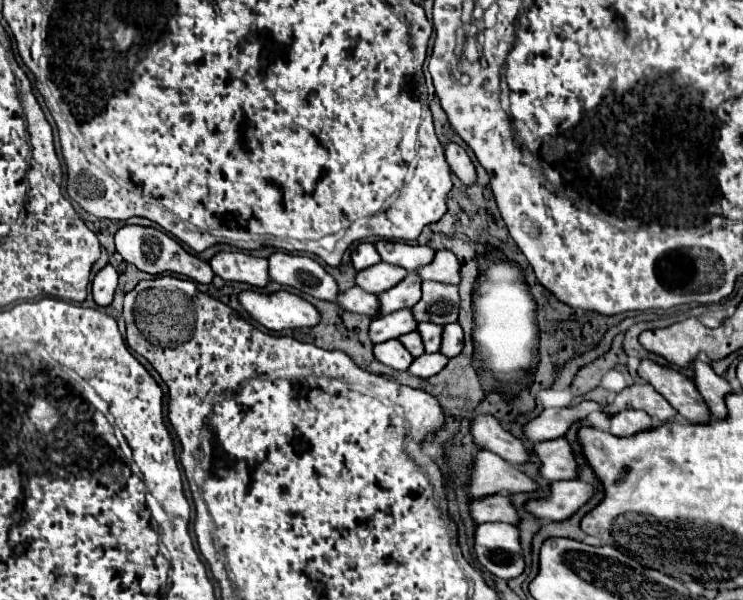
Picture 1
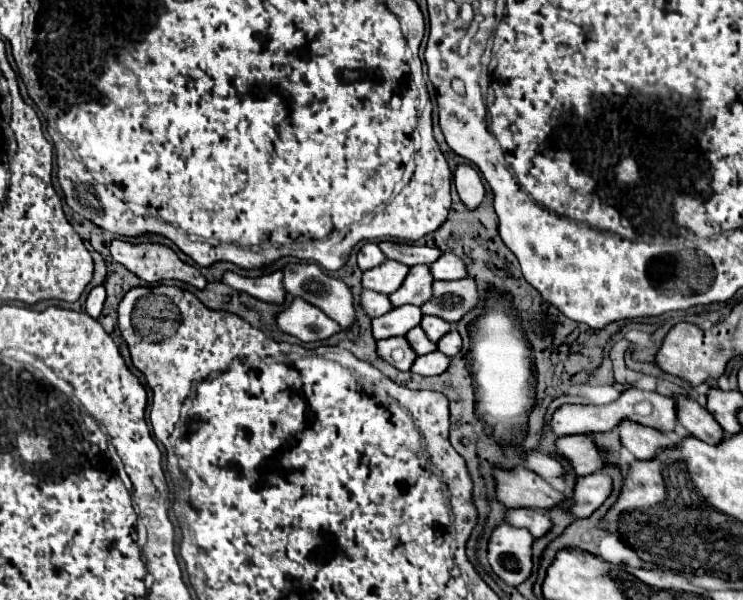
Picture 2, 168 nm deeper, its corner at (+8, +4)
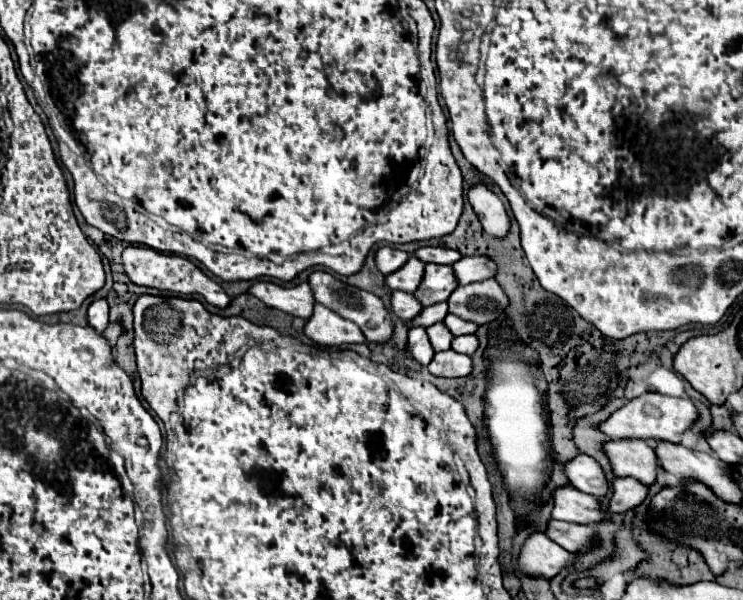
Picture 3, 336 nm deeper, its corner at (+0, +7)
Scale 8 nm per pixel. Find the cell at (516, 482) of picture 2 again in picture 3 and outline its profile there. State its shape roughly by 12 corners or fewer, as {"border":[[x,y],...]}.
{"border":[[571,484],[553,490],[555,520],[603,520],[599,500]]}

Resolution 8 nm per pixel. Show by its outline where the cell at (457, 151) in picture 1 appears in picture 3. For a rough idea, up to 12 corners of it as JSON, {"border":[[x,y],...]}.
{"border":[[483,182],[467,198],[485,232],[503,238],[509,218],[503,202]]}

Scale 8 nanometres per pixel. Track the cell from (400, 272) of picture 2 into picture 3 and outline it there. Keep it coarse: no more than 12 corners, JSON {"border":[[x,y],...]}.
{"border":[[409,258],[397,272],[385,276],[391,290],[415,292],[425,264]]}

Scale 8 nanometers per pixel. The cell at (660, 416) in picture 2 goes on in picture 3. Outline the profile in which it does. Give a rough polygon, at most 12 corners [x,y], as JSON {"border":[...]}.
{"border":[[645,392],[597,428],[609,438],[681,442],[689,398]]}

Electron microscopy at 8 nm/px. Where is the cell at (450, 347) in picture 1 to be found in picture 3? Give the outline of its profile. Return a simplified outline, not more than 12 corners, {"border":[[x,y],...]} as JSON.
{"border":[[475,334],[457,336],[451,344],[455,352],[469,354],[477,350]]}

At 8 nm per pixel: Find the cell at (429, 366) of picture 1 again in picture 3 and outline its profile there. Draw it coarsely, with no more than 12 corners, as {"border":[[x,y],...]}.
{"border":[[437,352],[427,368],[433,376],[467,376],[471,356]]}

